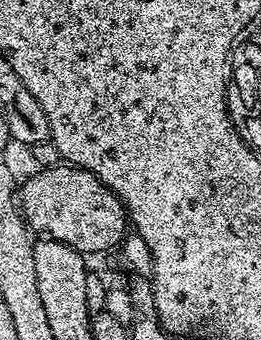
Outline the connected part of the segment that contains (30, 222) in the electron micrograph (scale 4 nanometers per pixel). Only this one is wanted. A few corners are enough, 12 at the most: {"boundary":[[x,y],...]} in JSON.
{"boundary":[[40,169],[18,189],[33,234],[107,254],[130,229],[90,171]]}

